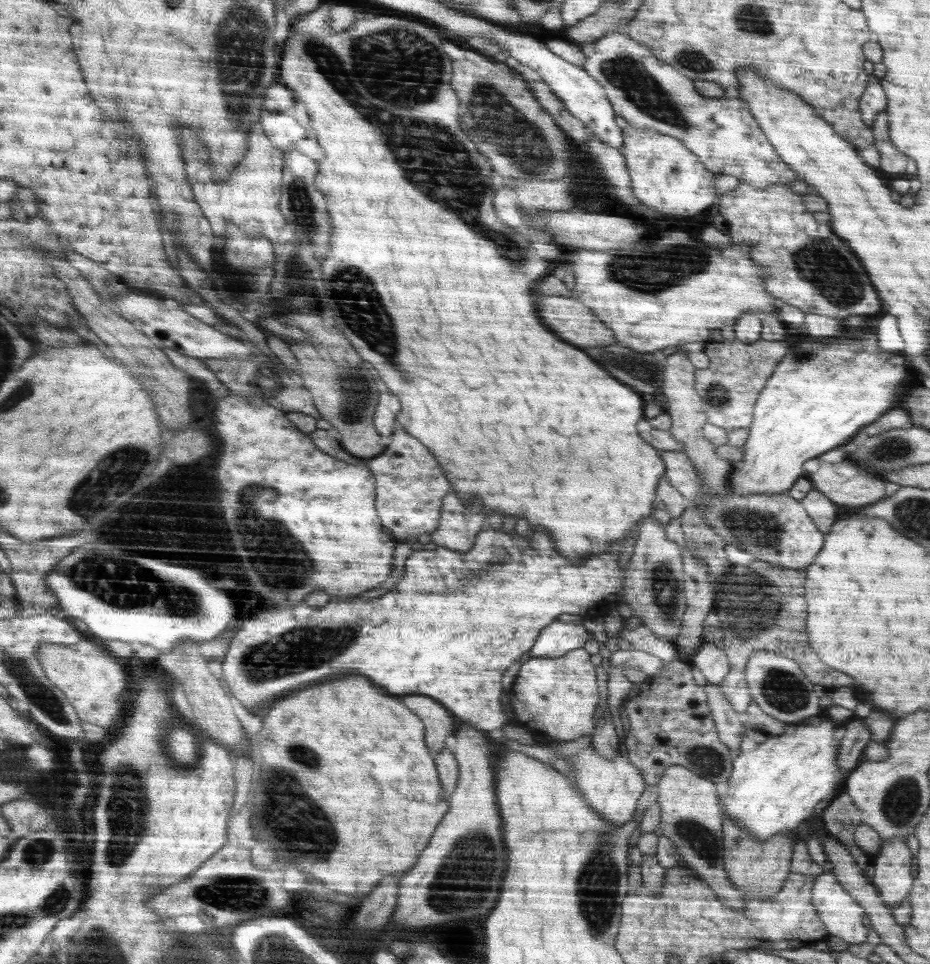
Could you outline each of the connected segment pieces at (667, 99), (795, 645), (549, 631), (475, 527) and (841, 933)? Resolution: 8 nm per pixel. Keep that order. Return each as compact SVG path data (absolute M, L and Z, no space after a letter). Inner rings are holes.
M627 26L618 27L595 40L592 44L592 54L586 56L586 62L582 67L604 88L606 97L612 103L617 116L636 128L652 128L660 134L677 138L696 153L699 160L712 172L736 176L742 183L750 183L760 188L768 188L772 185L786 186L798 180L796 172L788 168L788 164L776 152L775 146L767 139L762 126L746 107L746 101L738 96L724 96L717 99L700 96L700 93L696 92L693 80L680 74L670 64L656 58L648 49L648 45L632 39L628 34Z
M764 561L754 562L750 566L732 564L728 572L720 578L716 592L717 602L713 610L722 623L724 637L720 641L730 666L726 678L720 684L720 692L724 692L722 696L730 702L732 710L737 713L744 715L753 700L747 685L746 670L754 651L774 650L784 654L786 658L792 658L810 682L820 684L828 691L838 686L854 686L854 680L850 676L820 662L820 658L816 658L814 650L808 644L804 578L806 578L806 572L802 574L798 570L790 570L790 568ZM794 596L798 596L800 600L790 602L790 598ZM786 598L788 598L788 604L796 604L798 608L782 608L782 604L786 604Z
M556 620L540 631L535 646L530 650L531 658L560 658L586 644L584 626Z
M442 508L442 520L431 532L431 546L468 552L474 546L476 534L483 528L482 522L484 512L480 508Z
M831 872L816 877L812 900L816 900L814 904L820 920L827 927L828 937L840 938L849 946L866 942L868 928L863 921L865 910L838 884Z

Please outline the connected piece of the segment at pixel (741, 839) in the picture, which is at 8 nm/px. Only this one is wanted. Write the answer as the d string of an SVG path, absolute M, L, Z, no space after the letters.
M729 819L724 820L724 865L726 874L732 884L743 896L764 896L774 898L783 888L790 872L790 858L794 842L784 833L769 839L768 841L756 841L752 839L740 826L732 823Z

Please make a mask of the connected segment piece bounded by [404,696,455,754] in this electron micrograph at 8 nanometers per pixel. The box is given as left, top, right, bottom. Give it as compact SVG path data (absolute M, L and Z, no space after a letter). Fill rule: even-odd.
M408 696L404 698L404 704L408 704L416 716L424 716L424 725L428 728L428 748L436 754L446 747L444 738L450 738L450 734L454 736L455 733L454 720L450 718L446 707L432 702L432 699L429 696Z

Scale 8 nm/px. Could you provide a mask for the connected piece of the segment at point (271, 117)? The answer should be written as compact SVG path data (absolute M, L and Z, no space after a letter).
M268 112L268 116L264 116L262 128L264 128L264 132L268 132L268 136L272 136L272 142L282 152L290 150L294 146L294 142L306 138L306 130L298 124L298 120L290 118L288 114L282 114L282 112L278 112L278 114Z

